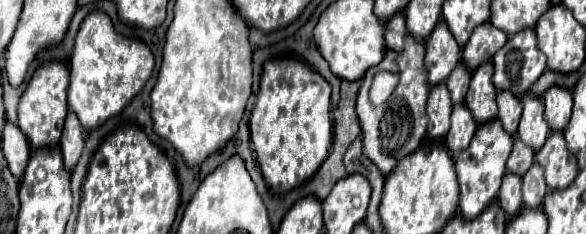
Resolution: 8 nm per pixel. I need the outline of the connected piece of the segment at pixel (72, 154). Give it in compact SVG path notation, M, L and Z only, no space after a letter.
M68 112L66 122L64 122L64 132L62 132L62 138L60 138L60 150L62 150L62 156L64 156L64 166L68 170L72 170L76 166L76 162L82 154L84 136L86 136L86 130L82 130L78 116L74 112Z

